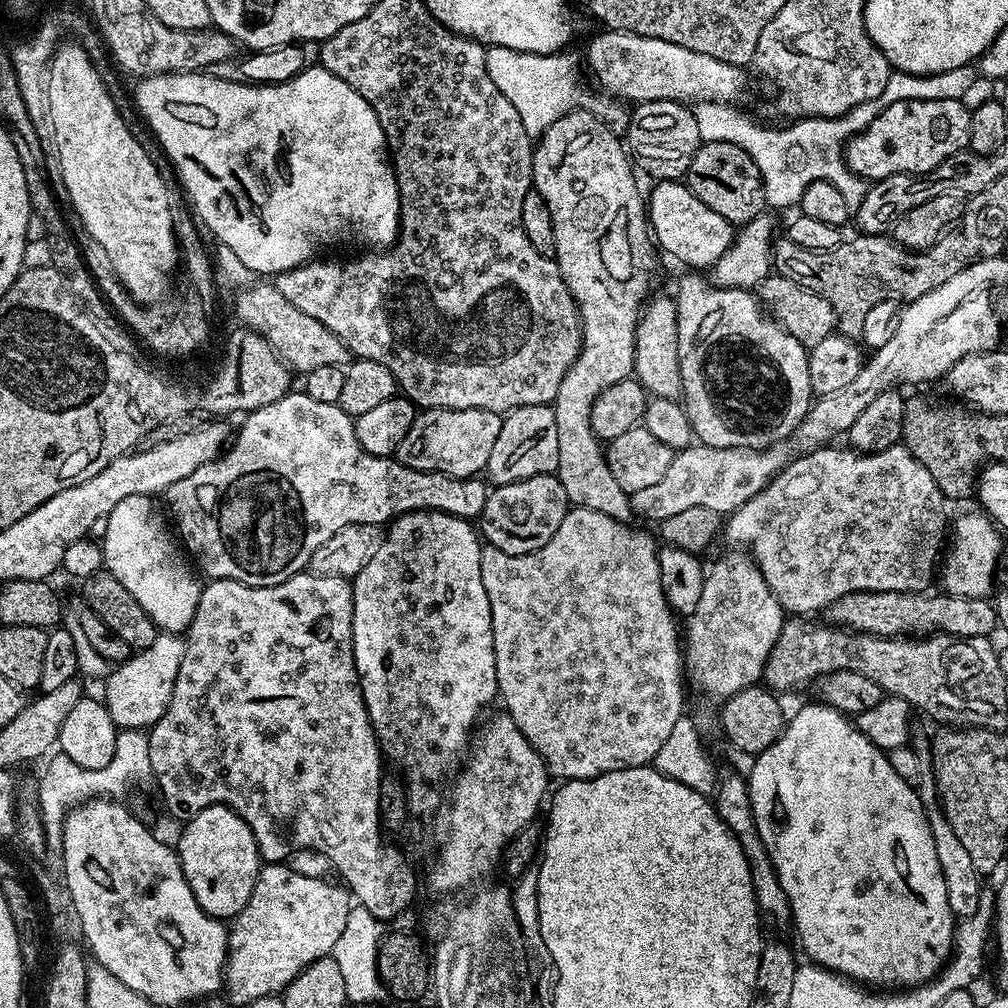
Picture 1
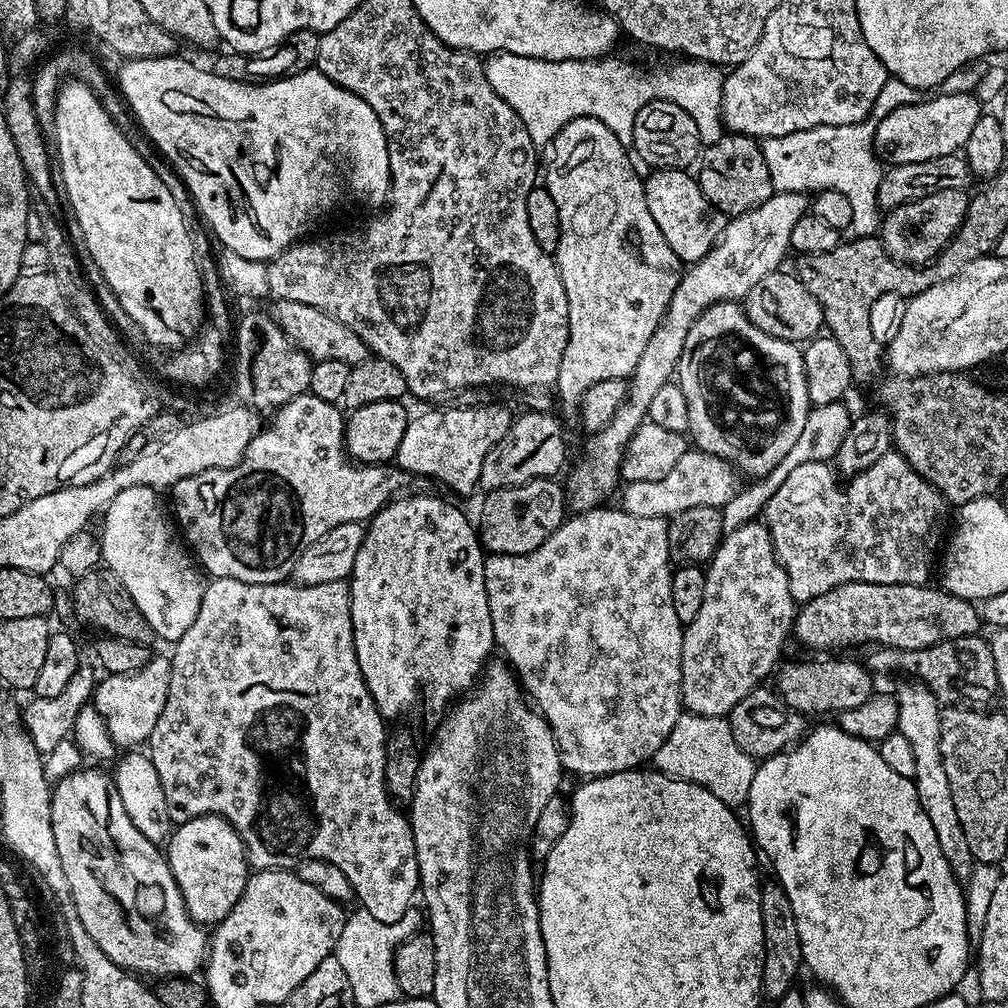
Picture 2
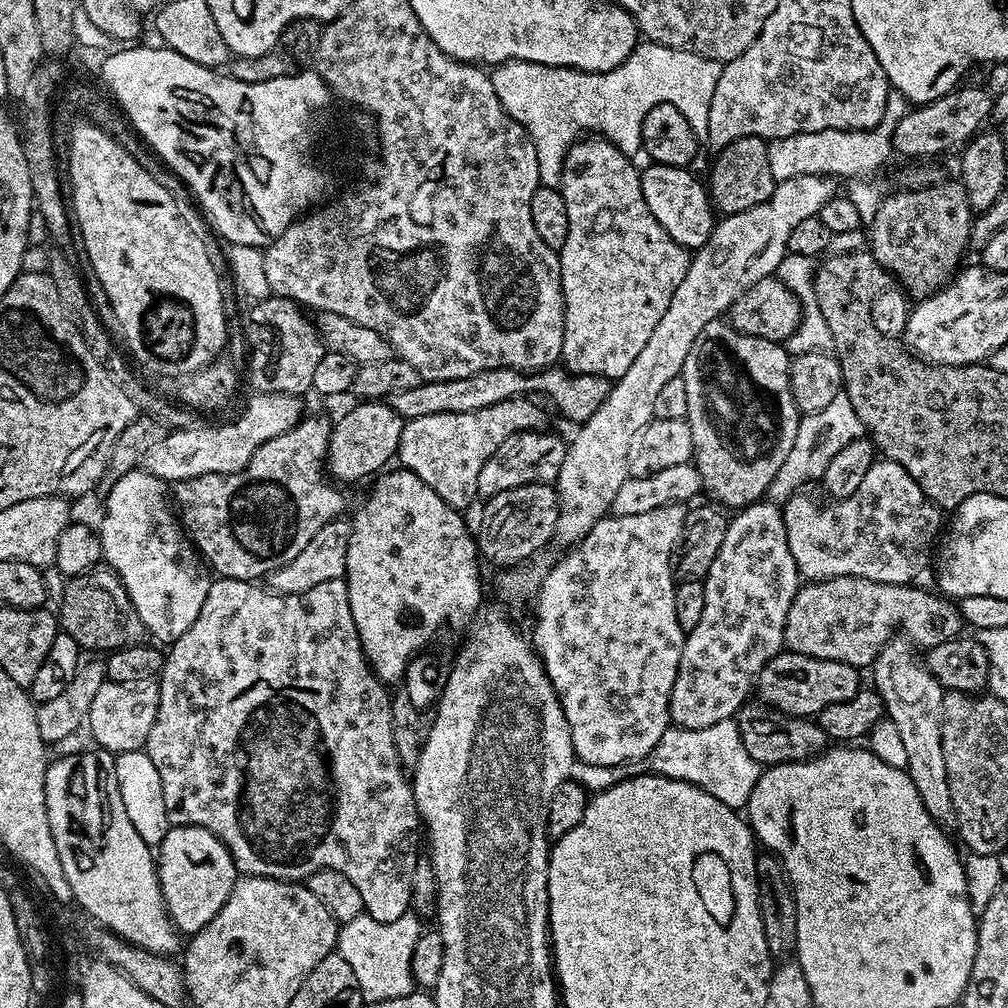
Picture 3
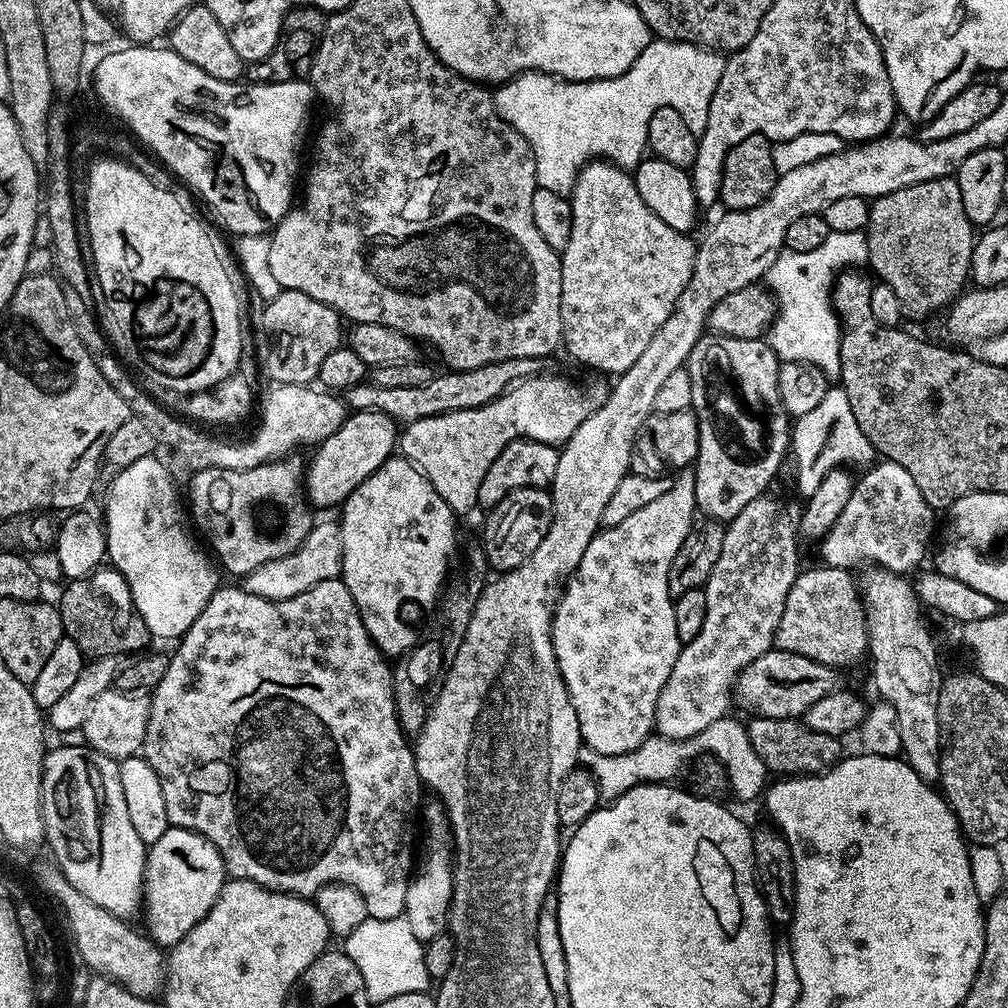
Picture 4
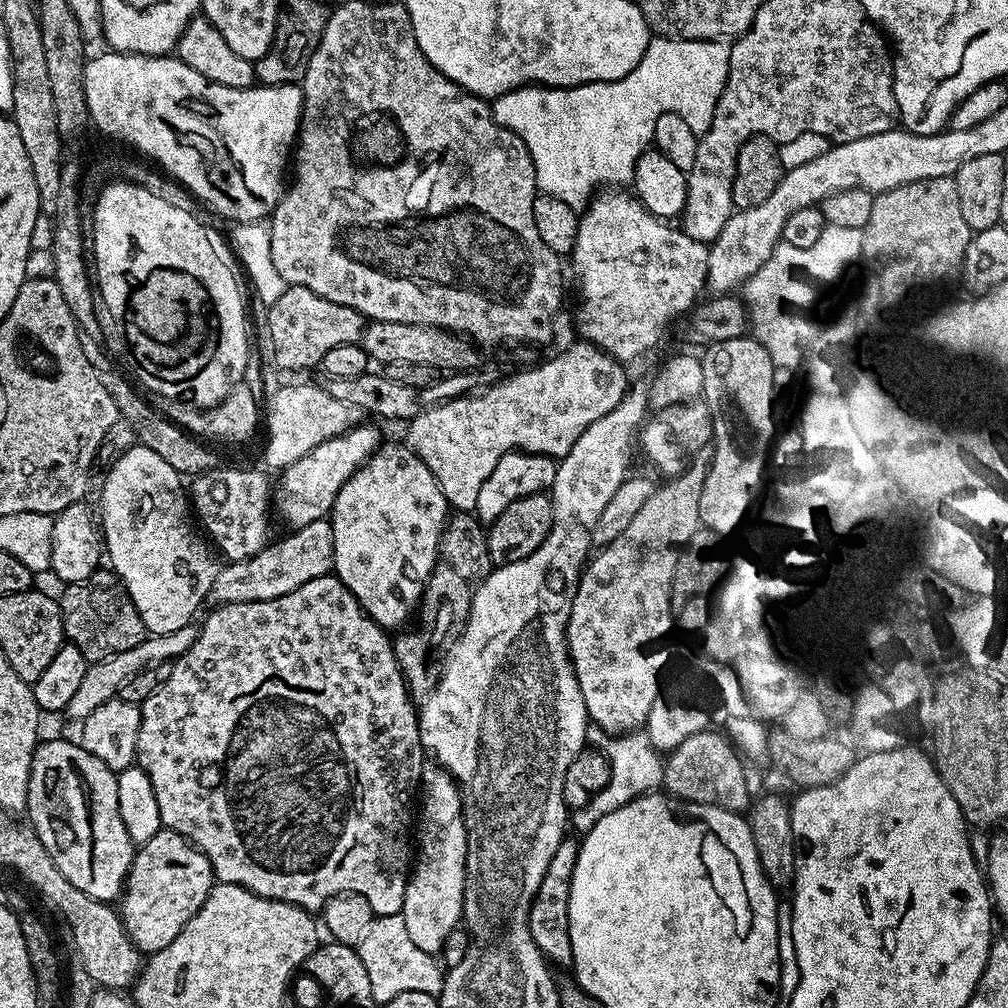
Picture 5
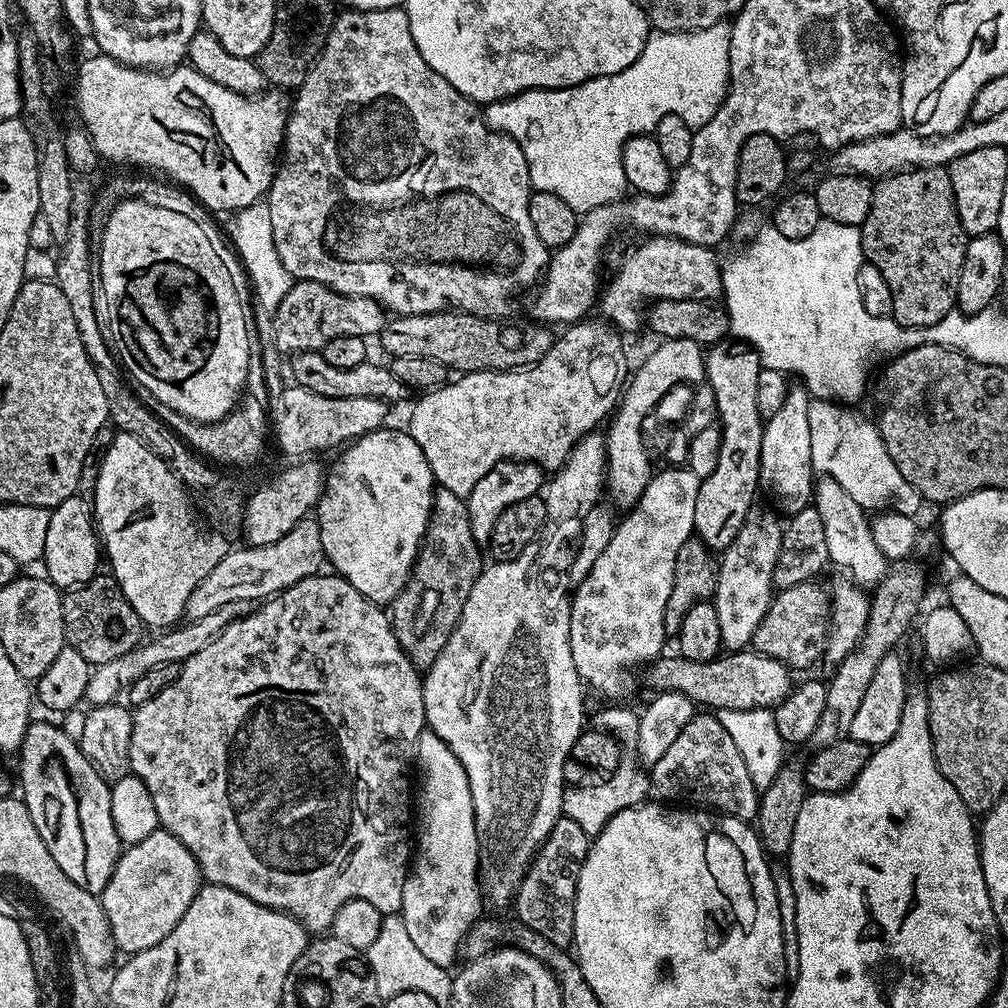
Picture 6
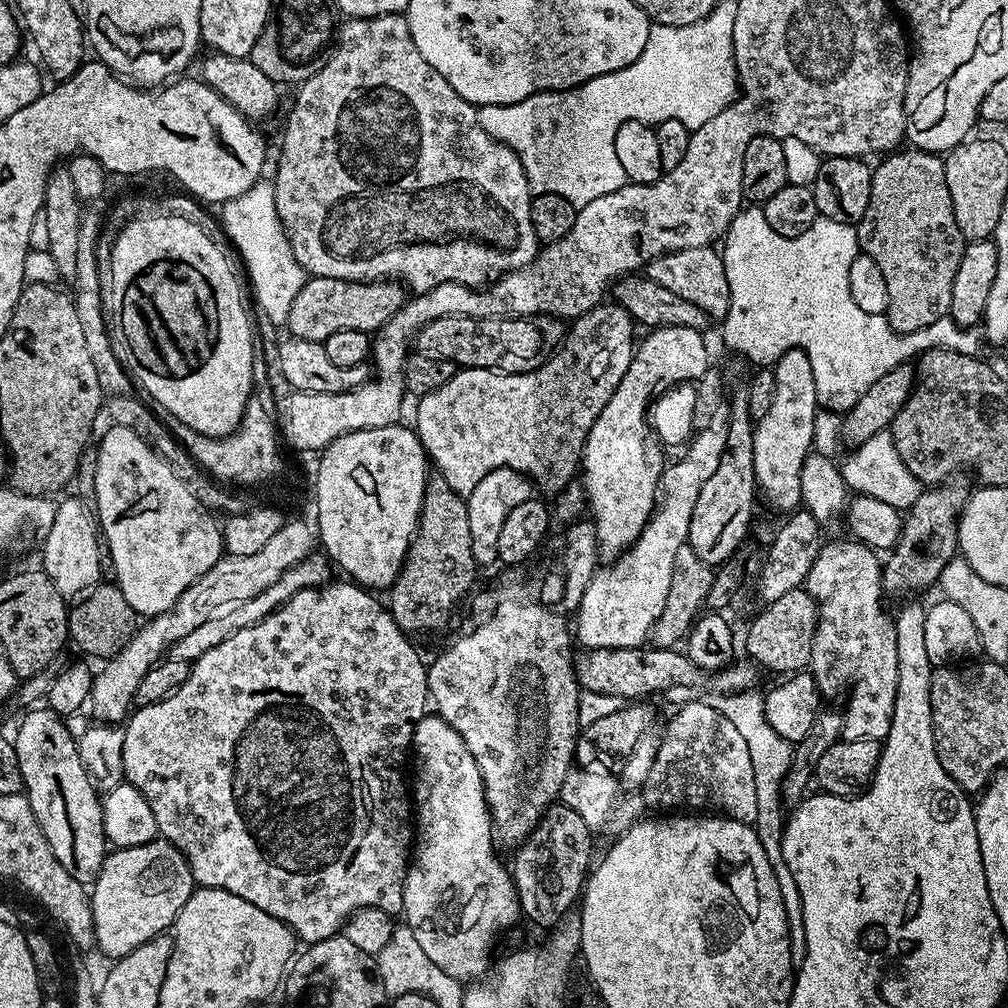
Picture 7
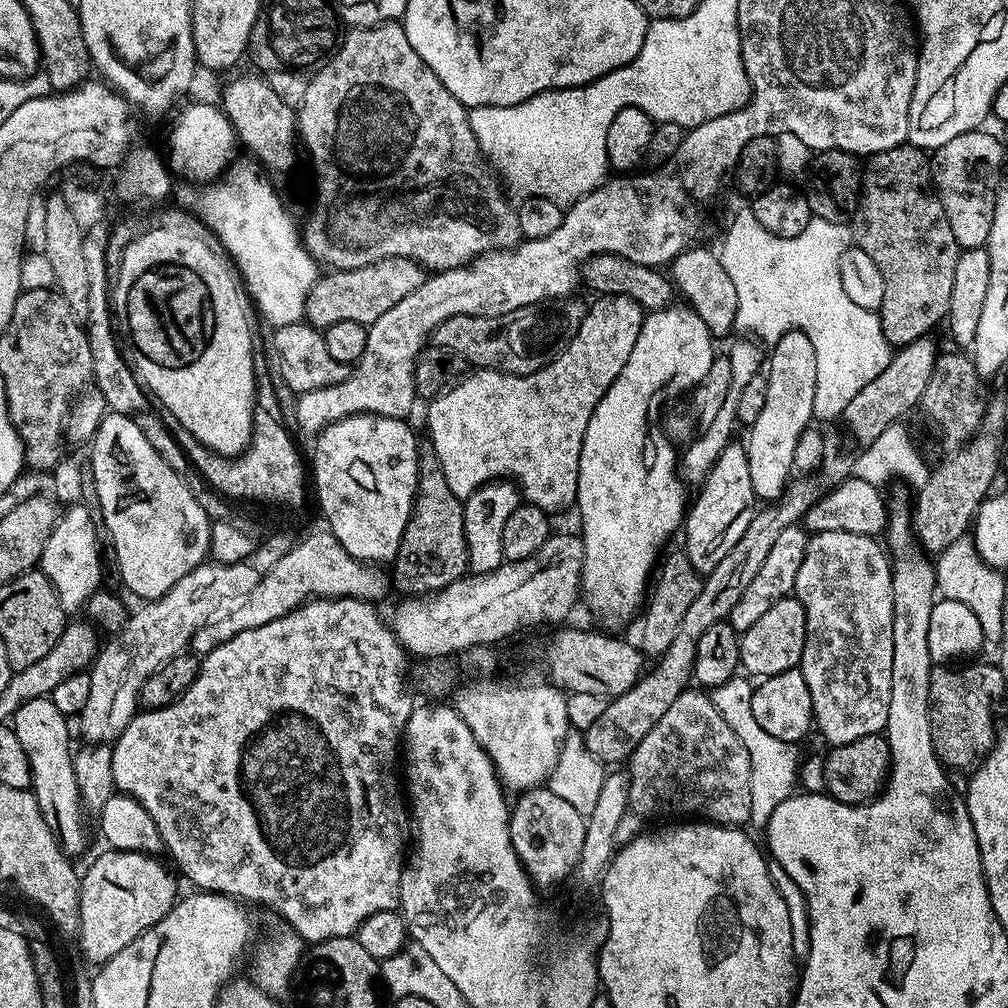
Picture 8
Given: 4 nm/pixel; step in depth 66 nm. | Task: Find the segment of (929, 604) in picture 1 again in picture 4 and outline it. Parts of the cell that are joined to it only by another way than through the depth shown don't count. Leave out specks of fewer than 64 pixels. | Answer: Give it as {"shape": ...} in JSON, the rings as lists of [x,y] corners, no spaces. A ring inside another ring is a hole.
{"shape":[[[818,564],[816,568],[805,570],[797,573],[795,582],[791,584],[790,593],[786,596],[782,618],[779,619],[778,629],[775,630],[773,647],[780,652],[800,654],[811,661],[821,662],[837,670],[842,670],[848,660],[856,664],[860,659],[865,659],[869,655],[867,618],[857,577],[849,569],[825,564]]]}

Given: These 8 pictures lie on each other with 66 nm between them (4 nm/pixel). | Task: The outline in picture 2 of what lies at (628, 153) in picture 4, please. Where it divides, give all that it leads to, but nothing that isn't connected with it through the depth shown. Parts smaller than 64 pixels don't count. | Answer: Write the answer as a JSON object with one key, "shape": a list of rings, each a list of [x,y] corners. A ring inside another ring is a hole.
{"shape":[[[498,52],[489,55],[484,60],[484,69],[486,70],[486,82],[494,86],[494,94],[502,98],[522,118],[526,130],[530,130],[530,138],[537,146],[551,145],[553,135],[561,132],[566,125],[574,118],[583,116],[593,116],[598,118],[611,132],[628,146],[632,143],[634,134],[634,118],[638,118],[638,110],[642,106],[649,104],[651,100],[657,97],[665,100],[672,100],[686,114],[694,118],[698,126],[701,145],[707,146],[714,141],[719,140],[725,135],[726,129],[723,120],[720,118],[722,110],[722,86],[724,85],[725,73],[717,65],[705,64],[703,62],[680,62],[677,68],[668,68],[665,72],[660,72],[657,76],[651,76],[650,73],[640,73],[638,69],[628,64],[604,64],[603,59],[594,60],[539,60],[529,56],[519,56],[509,52]]]}

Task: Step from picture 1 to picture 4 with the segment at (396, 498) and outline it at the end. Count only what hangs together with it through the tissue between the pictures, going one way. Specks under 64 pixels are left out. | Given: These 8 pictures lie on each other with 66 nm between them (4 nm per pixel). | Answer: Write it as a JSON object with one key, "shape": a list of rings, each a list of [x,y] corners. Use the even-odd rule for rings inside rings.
{"shape":[[[289,454],[278,460],[269,460],[262,466],[254,466],[254,470],[241,472],[221,468],[201,468],[193,471],[192,481],[188,484],[188,496],[186,492],[190,520],[194,528],[196,523],[195,531],[201,537],[204,535],[208,539],[207,547],[225,573],[233,572],[237,578],[247,576],[258,566],[274,562],[274,558],[282,558],[296,550],[306,538],[308,531],[312,529],[314,512],[306,499],[304,485],[306,464],[303,459],[300,461],[296,456],[299,455]]]}

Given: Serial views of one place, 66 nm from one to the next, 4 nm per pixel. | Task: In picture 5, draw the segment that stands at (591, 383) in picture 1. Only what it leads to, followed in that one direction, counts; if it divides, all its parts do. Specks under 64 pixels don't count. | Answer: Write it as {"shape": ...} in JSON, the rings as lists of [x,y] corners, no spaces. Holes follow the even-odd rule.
{"shape":[[[604,190],[593,195],[580,216],[578,238],[570,253],[570,261],[576,267],[576,280],[580,283],[576,328],[581,341],[597,344],[614,359],[629,362],[654,347],[660,340],[660,327],[679,312],[691,309],[701,297],[700,290],[705,289],[708,280],[709,245],[668,224],[671,223],[649,212],[631,191]]]}

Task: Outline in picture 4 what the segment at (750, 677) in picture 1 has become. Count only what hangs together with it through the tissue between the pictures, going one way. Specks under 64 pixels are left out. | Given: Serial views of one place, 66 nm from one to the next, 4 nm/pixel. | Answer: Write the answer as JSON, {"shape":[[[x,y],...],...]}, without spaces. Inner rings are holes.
{"shape":[[[772,494],[754,498],[746,510],[727,521],[722,538],[722,554],[703,587],[708,596],[706,622],[702,624],[698,638],[681,647],[678,662],[674,662],[674,670],[670,672],[670,678],[666,680],[666,686],[662,688],[656,703],[655,731],[659,735],[671,740],[689,740],[691,736],[702,734],[706,726],[714,726],[714,722],[729,715],[728,707],[733,707],[736,679],[740,677],[741,670],[762,658],[762,654],[773,651],[775,630],[782,618],[786,596],[801,567],[800,556],[796,553],[796,540],[797,521],[784,509],[783,502],[775,500]]]}

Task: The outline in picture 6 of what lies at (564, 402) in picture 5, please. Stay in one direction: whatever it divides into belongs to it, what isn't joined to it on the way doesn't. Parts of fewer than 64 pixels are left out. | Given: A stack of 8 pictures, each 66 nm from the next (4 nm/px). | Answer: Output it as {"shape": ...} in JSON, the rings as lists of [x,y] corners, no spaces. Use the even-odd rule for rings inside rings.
{"shape":[[[585,318],[567,325],[561,331],[564,333],[553,339],[548,353],[529,368],[507,372],[465,372],[417,399],[420,401],[408,416],[406,431],[418,446],[422,446],[432,479],[439,487],[466,498],[470,490],[474,490],[474,482],[490,474],[492,467],[503,460],[529,460],[545,470],[560,468],[577,442],[611,417],[630,372],[628,356],[620,341],[621,333],[603,319],[592,319]]]}

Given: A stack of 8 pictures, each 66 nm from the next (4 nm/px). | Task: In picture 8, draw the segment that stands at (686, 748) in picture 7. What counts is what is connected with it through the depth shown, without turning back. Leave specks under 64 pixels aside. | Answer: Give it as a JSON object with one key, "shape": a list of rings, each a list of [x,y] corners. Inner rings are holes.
{"shape":[[[687,688],[682,694],[678,694],[678,698],[674,698],[674,706],[670,706],[670,710],[666,710],[666,714],[662,714],[662,718],[654,726],[654,730],[650,730],[650,734],[646,734],[646,738],[642,738],[642,742],[638,742],[638,746],[634,750],[634,754],[626,762],[626,775],[628,777],[628,806],[633,813],[637,812],[640,816],[645,816],[648,820],[656,820],[659,816],[684,816],[680,818],[695,818],[700,822],[709,824],[722,824],[725,826],[744,826],[750,820],[750,758],[746,749],[743,748],[742,742],[735,736],[734,730],[726,724],[726,720],[722,718],[722,714],[716,710],[714,702],[711,701],[707,691],[698,688]]]}

